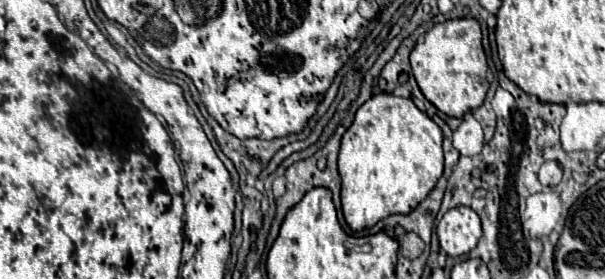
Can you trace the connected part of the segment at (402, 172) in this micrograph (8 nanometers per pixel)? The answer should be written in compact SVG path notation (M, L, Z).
M376 94L356 112L338 154L342 214L352 232L372 228L390 214L410 214L444 172L442 130L410 98Z

